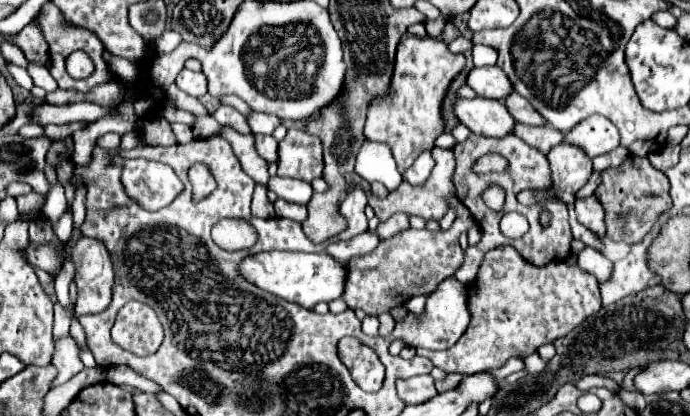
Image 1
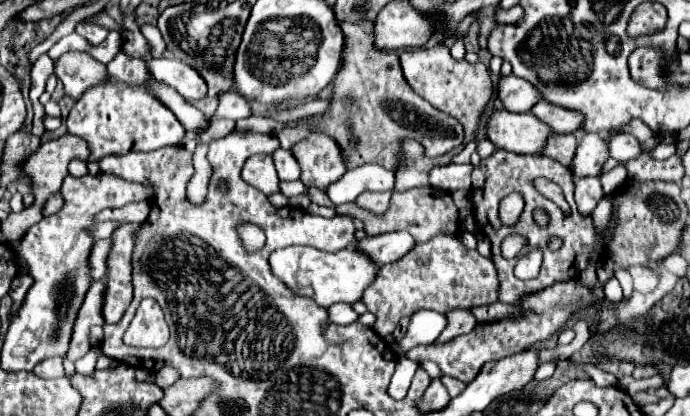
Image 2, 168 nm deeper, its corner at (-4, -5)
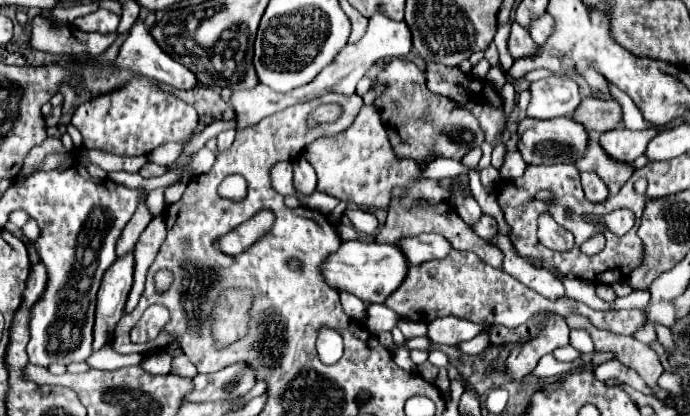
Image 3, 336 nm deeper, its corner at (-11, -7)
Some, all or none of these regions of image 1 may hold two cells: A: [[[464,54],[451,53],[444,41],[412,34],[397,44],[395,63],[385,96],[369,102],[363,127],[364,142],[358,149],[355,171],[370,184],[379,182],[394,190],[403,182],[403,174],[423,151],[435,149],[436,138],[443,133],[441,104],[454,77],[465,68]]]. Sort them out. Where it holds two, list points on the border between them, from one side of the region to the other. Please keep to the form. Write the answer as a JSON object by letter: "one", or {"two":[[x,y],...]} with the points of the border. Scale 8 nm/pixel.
{"A":{"two":[[365,138],[384,142],[390,149],[396,168],[402,174]]}}

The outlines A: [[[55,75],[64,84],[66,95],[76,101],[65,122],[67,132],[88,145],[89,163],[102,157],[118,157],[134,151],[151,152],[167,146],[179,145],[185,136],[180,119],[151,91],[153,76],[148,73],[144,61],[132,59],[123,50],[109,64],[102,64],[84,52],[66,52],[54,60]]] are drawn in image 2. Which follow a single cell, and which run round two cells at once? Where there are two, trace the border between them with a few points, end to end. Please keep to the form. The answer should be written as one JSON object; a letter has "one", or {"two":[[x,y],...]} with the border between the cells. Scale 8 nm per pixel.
{"A":{"two":[[105,64],[106,74],[104,81],[90,86],[77,101]]}}

